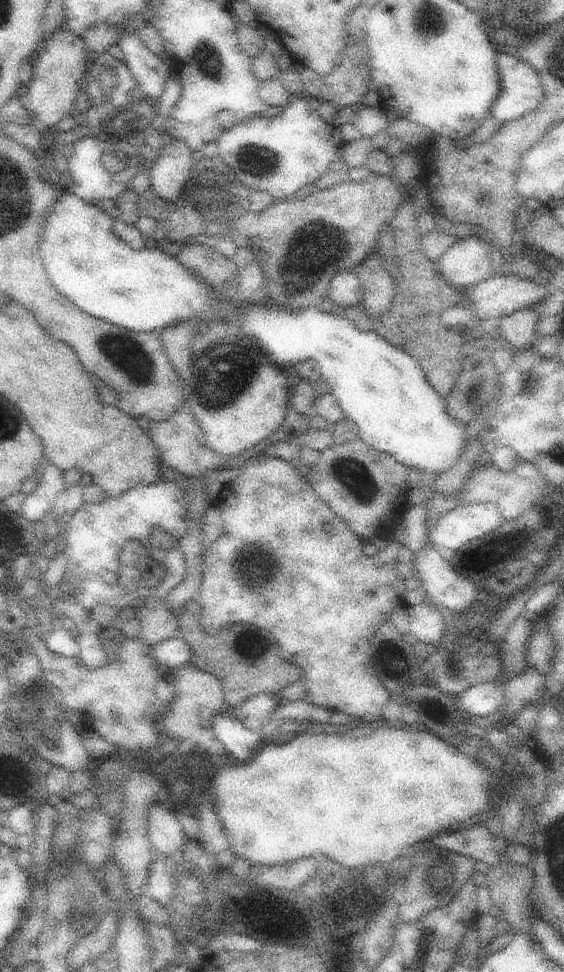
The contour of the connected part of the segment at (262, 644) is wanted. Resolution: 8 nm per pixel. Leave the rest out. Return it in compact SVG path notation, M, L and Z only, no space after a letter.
M193 600L183 606L177 620L179 636L191 650L191 666L219 680L223 700L231 710L255 694L281 694L287 686L303 680L303 672L279 656L279 644L269 632L255 626L237 624L233 628L223 628L217 636L209 636L199 628L199 610L199 602Z

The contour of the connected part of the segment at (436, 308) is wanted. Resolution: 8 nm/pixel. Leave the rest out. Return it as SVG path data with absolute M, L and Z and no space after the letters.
M403 200L399 206L395 206L395 216L391 218L389 226L393 232L393 260L397 264L397 278L395 278L395 296L391 306L377 318L369 316L363 308L363 302L357 306L345 308L347 320L351 320L357 328L365 332L379 334L387 344L393 348L399 348L407 356L411 356L421 372L425 374L427 384L431 390L439 396L447 396L453 390L453 384L457 380L457 374L461 370L461 364L467 356L463 352L467 344L467 334L461 334L459 328L443 324L441 314L449 308L467 308L469 298L465 290L453 288L437 270L437 264L431 264L419 244L419 230L415 228L413 200Z

